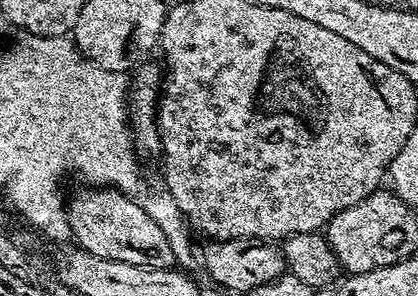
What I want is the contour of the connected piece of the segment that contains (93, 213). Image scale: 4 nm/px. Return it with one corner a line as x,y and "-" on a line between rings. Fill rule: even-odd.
86,187
83,190
83,193
69,198
66,206
70,236
76,242
77,248
92,255
100,255
100,259
149,265
151,269
175,268
170,238
166,237
164,231
160,231
158,223
142,210
141,204
109,187

